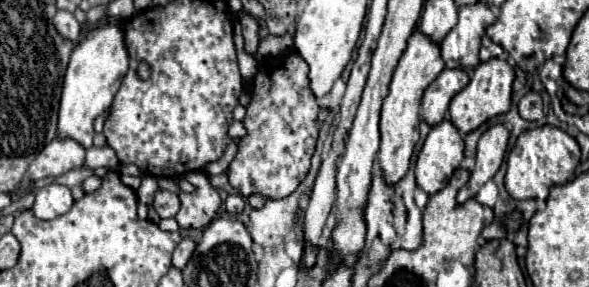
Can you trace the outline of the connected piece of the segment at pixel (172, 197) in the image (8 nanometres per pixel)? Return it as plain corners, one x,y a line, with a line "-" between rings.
160,190
154,198
154,210
158,212
160,218
174,218
180,210
180,198
176,192
166,192

